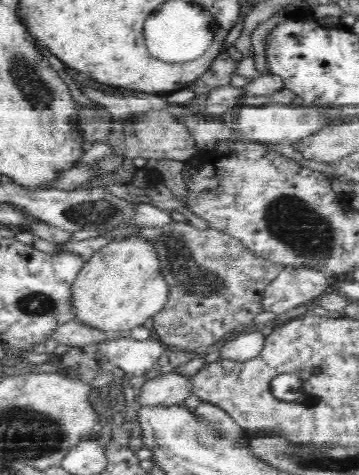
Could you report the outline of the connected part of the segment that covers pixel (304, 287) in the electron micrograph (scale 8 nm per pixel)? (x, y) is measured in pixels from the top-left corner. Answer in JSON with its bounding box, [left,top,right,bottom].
[265,266,330,315]

